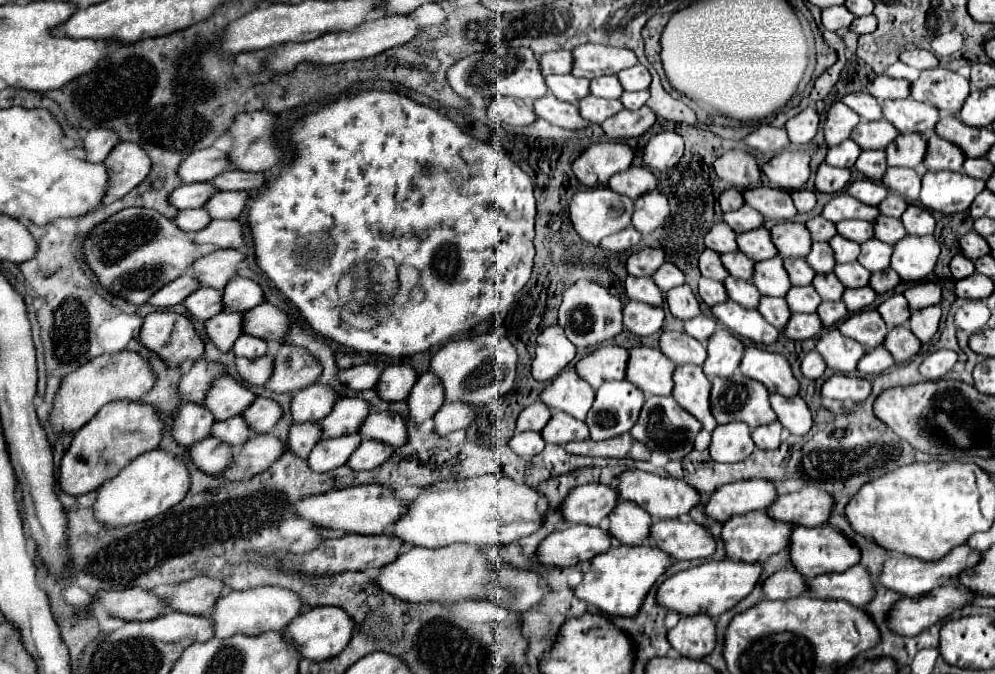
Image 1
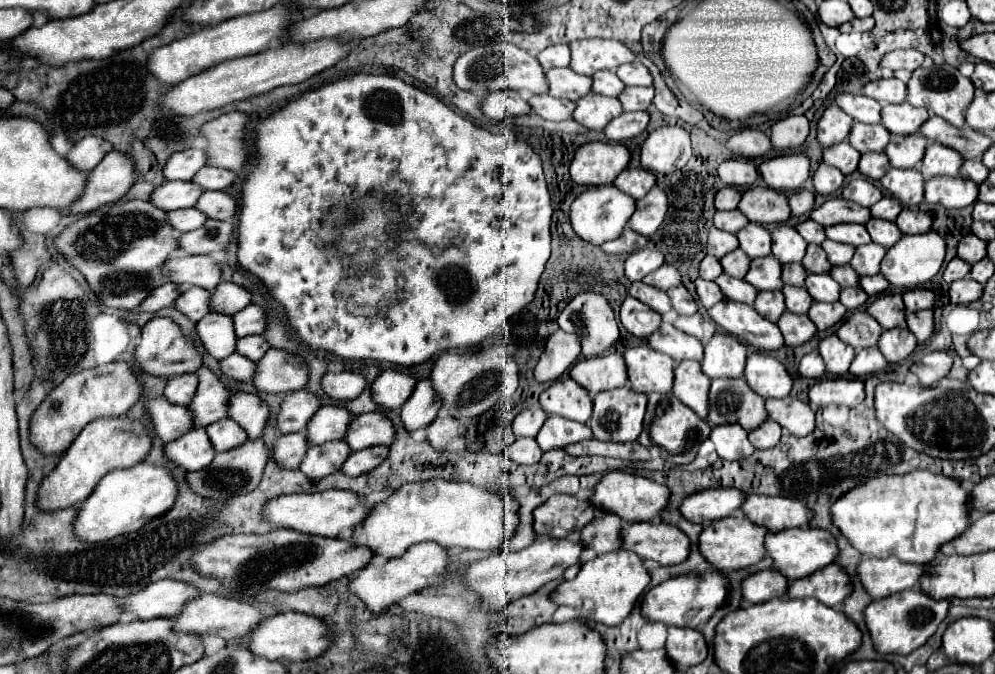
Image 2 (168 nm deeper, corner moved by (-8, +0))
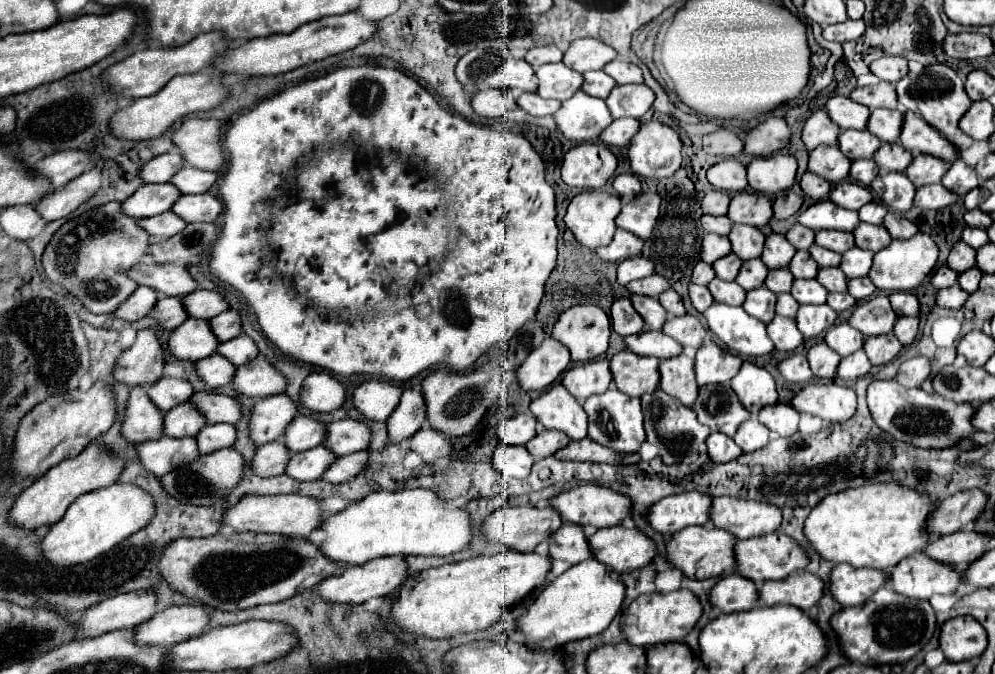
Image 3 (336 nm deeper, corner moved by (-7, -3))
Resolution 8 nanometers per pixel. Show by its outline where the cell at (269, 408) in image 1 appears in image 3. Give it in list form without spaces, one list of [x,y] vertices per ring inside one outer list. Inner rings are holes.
[[[194,392],[190,396],[190,404],[194,404],[210,424],[218,424],[218,422],[236,424],[240,420],[240,404],[224,394]]]

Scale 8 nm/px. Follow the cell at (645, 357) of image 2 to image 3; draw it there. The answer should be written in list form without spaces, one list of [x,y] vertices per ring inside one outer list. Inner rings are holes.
[[[622,350],[612,356],[610,372],[614,378],[614,386],[620,392],[636,398],[646,392],[654,392],[660,382],[658,358],[638,356],[630,350]]]

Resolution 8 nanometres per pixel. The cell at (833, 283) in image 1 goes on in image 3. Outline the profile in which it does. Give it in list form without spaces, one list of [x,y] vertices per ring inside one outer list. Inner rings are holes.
[[[794,280],[790,294],[798,304],[824,304],[826,302],[826,288],[816,280]]]

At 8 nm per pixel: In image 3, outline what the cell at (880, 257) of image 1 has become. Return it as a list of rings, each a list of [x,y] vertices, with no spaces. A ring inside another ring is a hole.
[[[854,246],[842,256],[842,264],[838,268],[842,268],[842,272],[848,278],[860,278],[860,276],[866,276],[870,272],[872,258],[874,258],[874,252]]]

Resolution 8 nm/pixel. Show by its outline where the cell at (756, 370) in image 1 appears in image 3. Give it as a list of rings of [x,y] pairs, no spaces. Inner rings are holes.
[[[752,362],[742,364],[738,374],[730,380],[730,386],[752,416],[756,416],[764,406],[778,402],[774,378],[764,368],[758,368]]]

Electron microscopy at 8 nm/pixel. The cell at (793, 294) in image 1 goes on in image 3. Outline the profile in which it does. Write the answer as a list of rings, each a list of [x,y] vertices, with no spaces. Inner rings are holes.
[[[780,294],[776,300],[776,314],[786,316],[786,318],[794,318],[798,312],[798,302],[790,296],[790,294]]]

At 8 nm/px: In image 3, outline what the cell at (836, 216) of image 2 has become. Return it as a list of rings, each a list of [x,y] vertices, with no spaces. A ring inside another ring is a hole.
[[[818,200],[800,212],[798,222],[806,228],[816,230],[844,230],[852,232],[858,226],[858,212],[850,212],[846,208],[838,208],[830,200]]]

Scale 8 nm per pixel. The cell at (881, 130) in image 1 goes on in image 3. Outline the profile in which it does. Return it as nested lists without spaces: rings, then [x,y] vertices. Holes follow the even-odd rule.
[[[844,130],[838,136],[838,148],[850,160],[872,158],[874,152],[880,148],[880,140],[868,130]]]

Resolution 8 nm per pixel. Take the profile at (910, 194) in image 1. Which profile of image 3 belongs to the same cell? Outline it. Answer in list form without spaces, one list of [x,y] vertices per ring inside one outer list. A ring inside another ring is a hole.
[[[888,172],[884,176],[878,176],[872,182],[872,190],[880,196],[882,204],[898,214],[904,214],[912,208],[912,200],[916,194],[916,186],[910,184],[906,174],[900,172]]]

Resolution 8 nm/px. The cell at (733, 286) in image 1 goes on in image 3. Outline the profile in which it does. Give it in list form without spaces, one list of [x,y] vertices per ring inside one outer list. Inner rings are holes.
[[[714,278],[708,284],[708,290],[716,302],[724,302],[728,306],[742,306],[746,298],[746,290],[742,286],[738,286],[736,282],[720,280],[720,278]]]

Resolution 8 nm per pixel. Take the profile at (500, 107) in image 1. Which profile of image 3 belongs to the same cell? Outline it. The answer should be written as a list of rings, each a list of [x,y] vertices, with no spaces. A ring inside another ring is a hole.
[[[478,90],[472,96],[472,108],[482,118],[500,118],[516,108],[516,100],[510,90]]]

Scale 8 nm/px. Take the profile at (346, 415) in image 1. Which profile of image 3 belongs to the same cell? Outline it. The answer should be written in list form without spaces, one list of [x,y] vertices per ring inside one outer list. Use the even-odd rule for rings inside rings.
[[[296,416],[286,426],[286,432],[282,434],[280,442],[284,442],[284,446],[292,454],[296,454],[296,452],[304,452],[314,446],[320,446],[324,442],[324,434],[326,434],[326,426],[320,424],[318,420],[308,416]]]

